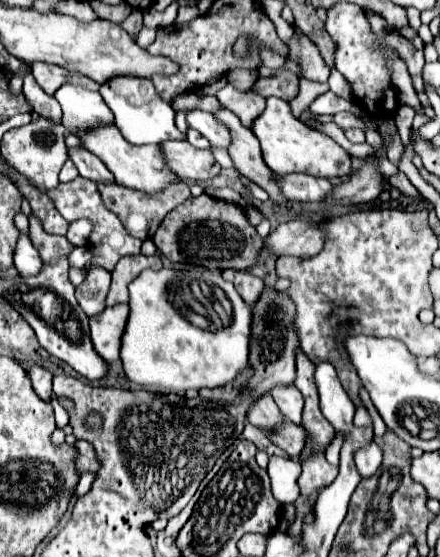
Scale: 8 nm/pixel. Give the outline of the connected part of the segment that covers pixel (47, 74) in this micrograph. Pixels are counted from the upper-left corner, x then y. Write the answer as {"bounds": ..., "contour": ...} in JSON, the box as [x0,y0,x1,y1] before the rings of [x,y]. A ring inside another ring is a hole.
{"bounds":[31,61,99,95],"contour":[[[35,61],[31,63],[31,73],[37,79],[37,83],[41,85],[41,89],[49,95],[53,95],[63,83],[79,83],[79,85],[87,85],[91,91],[99,91],[99,83],[93,83],[89,77],[69,71],[61,65],[51,65],[51,63],[43,63],[43,61]]]}

